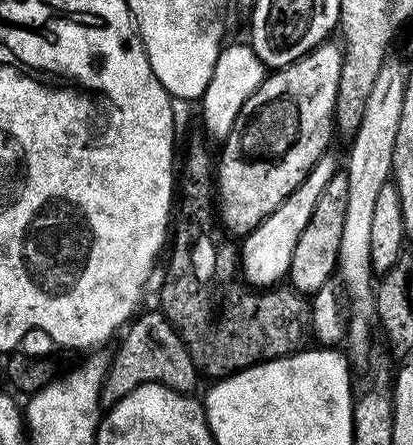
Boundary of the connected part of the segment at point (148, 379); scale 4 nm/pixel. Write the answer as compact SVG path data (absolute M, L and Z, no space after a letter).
M153 309L144 315L138 314L124 328L120 336L121 344L117 347L113 359L108 360L105 372L104 390L124 393L134 391L144 383L162 383L176 391L192 392L197 383L199 372L187 345L181 340L180 333L173 328L169 318L162 315L160 310Z

